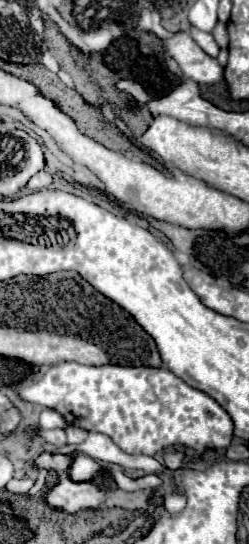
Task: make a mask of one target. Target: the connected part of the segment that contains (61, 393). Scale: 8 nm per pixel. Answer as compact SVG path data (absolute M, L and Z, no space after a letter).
M61 362L47 370L43 380L29 388L19 388L21 398L57 410L69 426L109 436L127 454L157 454L167 448L183 446L197 454L213 448L227 448L233 440L231 416L205 392L187 386L167 368L131 368L131 366L83 366L77 362Z

